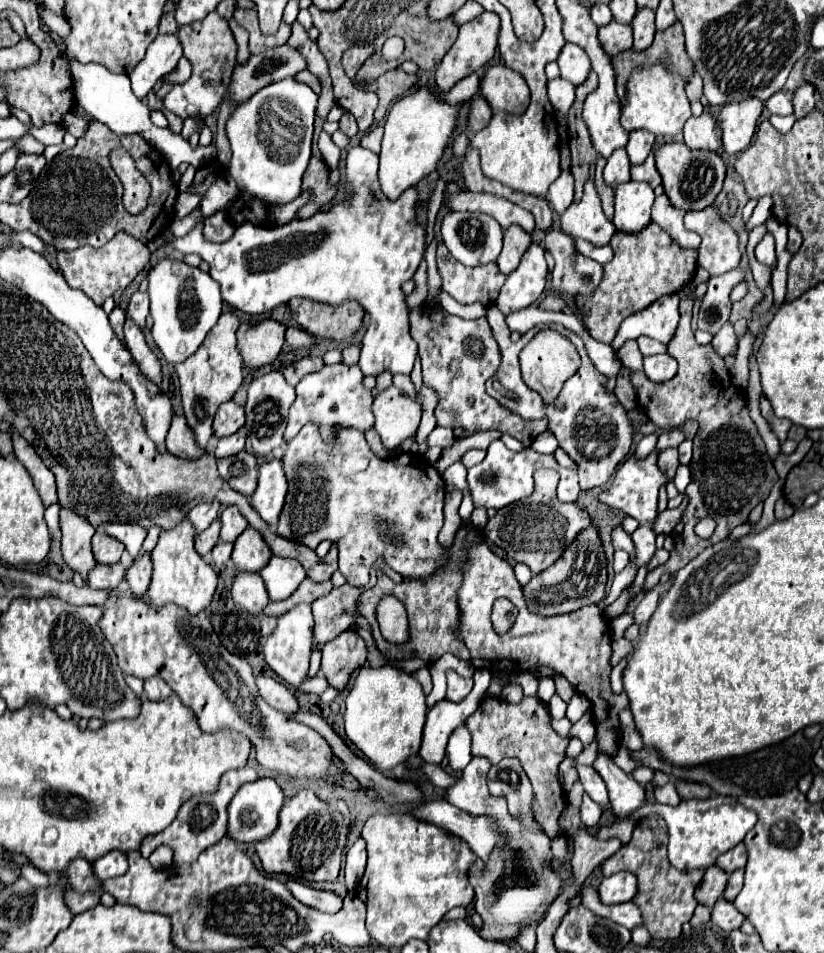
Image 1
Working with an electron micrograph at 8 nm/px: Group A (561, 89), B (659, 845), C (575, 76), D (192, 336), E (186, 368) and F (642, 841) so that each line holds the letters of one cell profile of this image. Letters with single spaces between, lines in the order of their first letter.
A
B F
C
D
E

